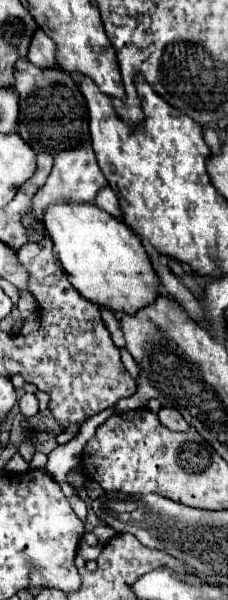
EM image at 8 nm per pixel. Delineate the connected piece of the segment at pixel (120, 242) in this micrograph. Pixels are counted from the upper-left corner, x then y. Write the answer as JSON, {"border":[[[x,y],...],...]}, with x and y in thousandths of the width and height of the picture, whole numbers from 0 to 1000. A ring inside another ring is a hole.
{"border":[[[254,340],[202,350],[193,373],[307,473],[386,503],[518,523],[596,523],[702,493],[702,467],[658,430],[614,397],[535,367],[430,350],[412,340]]]}

